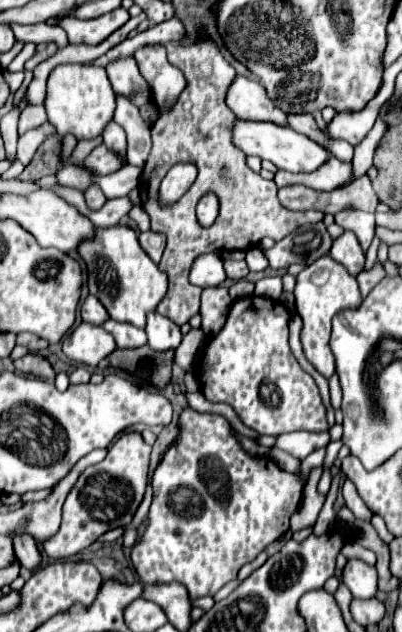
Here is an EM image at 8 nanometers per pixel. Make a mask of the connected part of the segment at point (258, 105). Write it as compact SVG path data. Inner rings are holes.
M237 75L233 85L229 87L227 105L239 119L287 125L287 115L269 101L263 85L257 81L249 81L247 77Z

